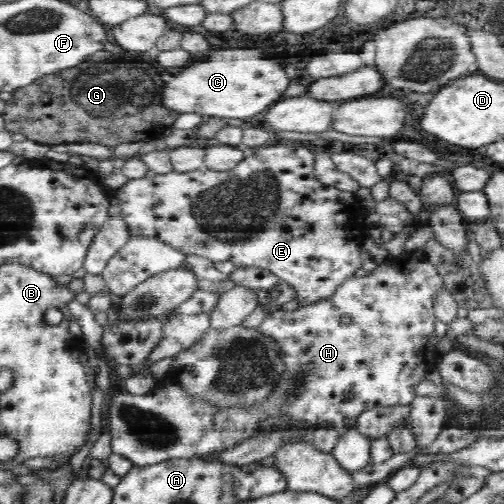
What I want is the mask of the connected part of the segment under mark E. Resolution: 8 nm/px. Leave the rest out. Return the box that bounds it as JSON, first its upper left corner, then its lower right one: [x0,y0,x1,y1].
[113,144,364,307]

